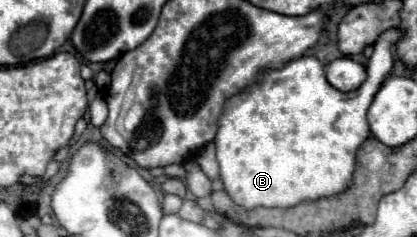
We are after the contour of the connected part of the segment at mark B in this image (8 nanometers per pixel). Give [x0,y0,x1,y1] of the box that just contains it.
[215,28,399,208]

